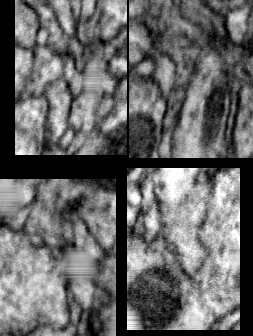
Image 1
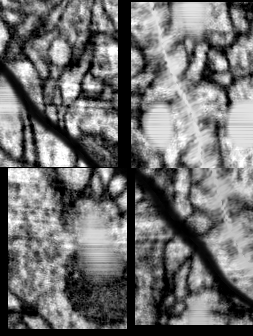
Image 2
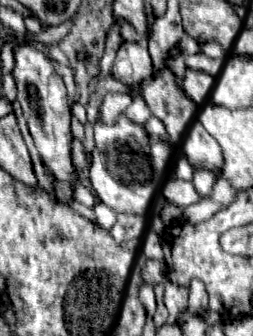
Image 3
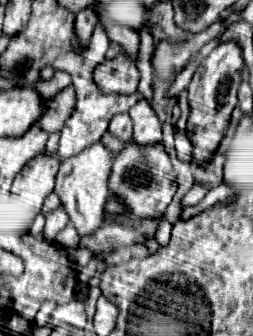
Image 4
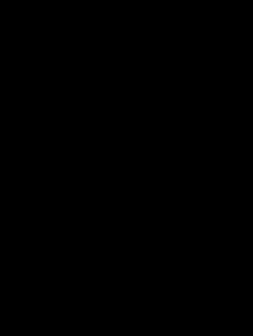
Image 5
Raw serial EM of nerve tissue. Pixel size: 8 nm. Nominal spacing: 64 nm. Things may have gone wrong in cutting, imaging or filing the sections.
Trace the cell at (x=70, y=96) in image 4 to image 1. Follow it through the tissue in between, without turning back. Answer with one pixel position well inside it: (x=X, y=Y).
(x=48, y=67)

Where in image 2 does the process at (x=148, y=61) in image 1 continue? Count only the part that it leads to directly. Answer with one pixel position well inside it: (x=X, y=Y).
(x=89, y=85)

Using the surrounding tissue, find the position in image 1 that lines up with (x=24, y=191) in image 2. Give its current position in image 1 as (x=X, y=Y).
(x=228, y=206)

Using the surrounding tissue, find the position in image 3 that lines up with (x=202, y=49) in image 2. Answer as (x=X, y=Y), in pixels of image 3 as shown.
(x=200, y=33)

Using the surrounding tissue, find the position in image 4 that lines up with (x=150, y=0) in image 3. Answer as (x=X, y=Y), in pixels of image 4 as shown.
(x=95, y=12)

